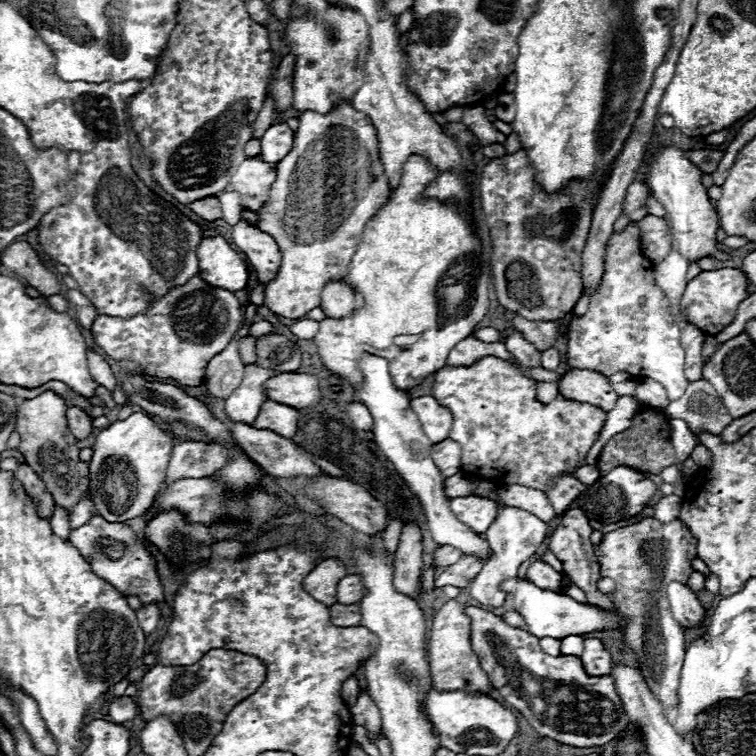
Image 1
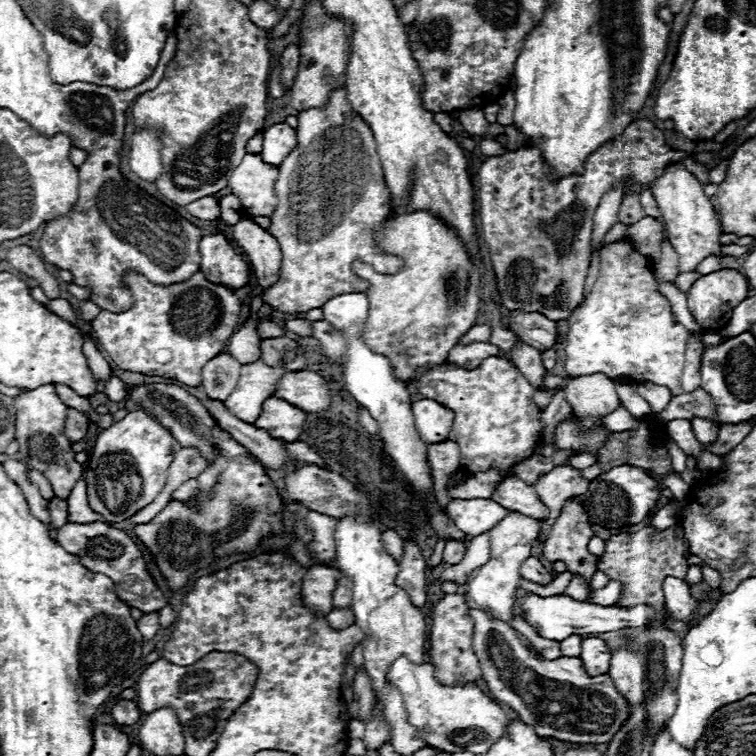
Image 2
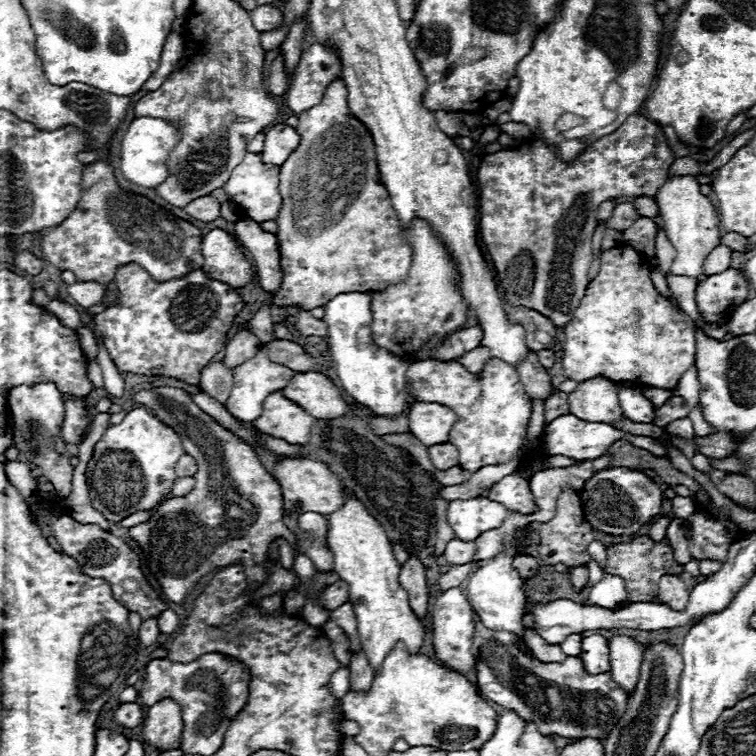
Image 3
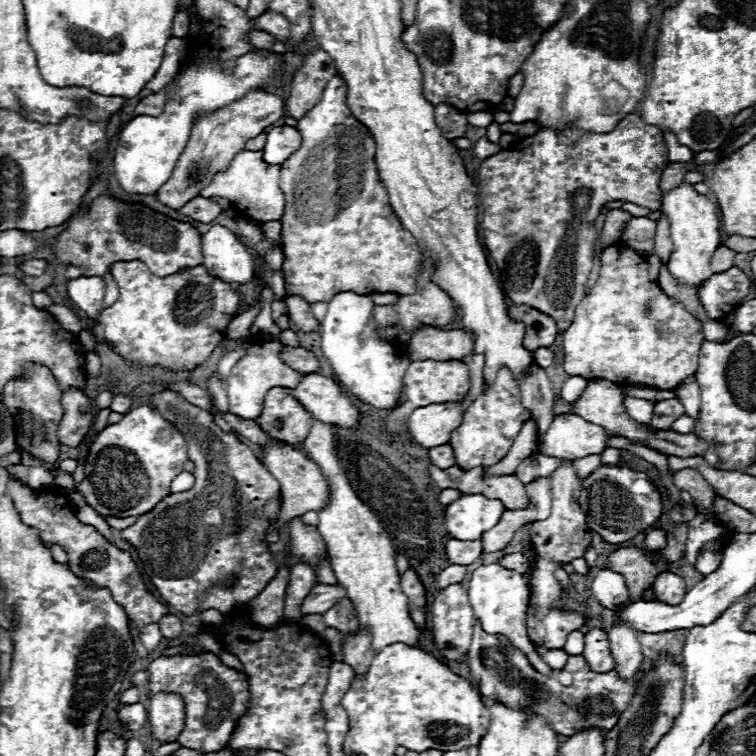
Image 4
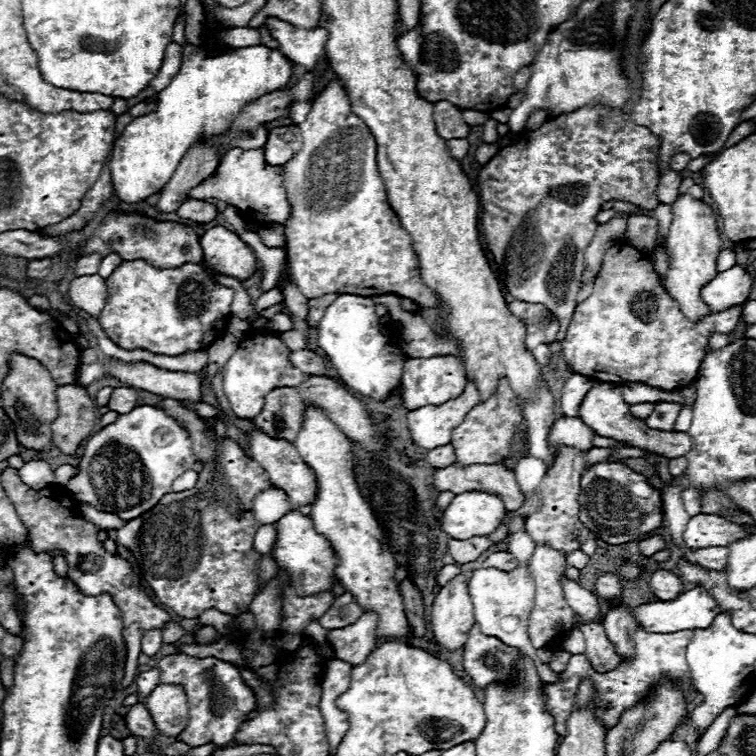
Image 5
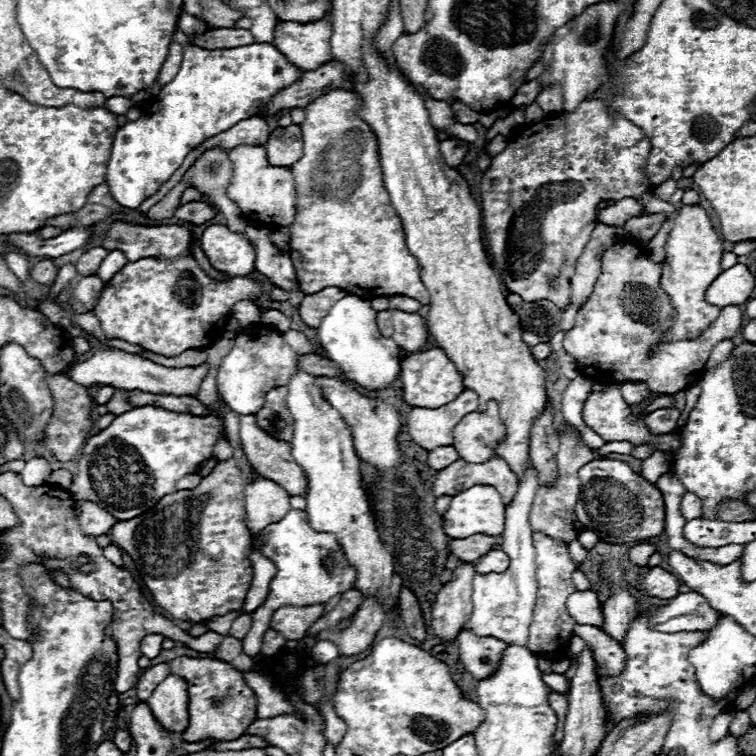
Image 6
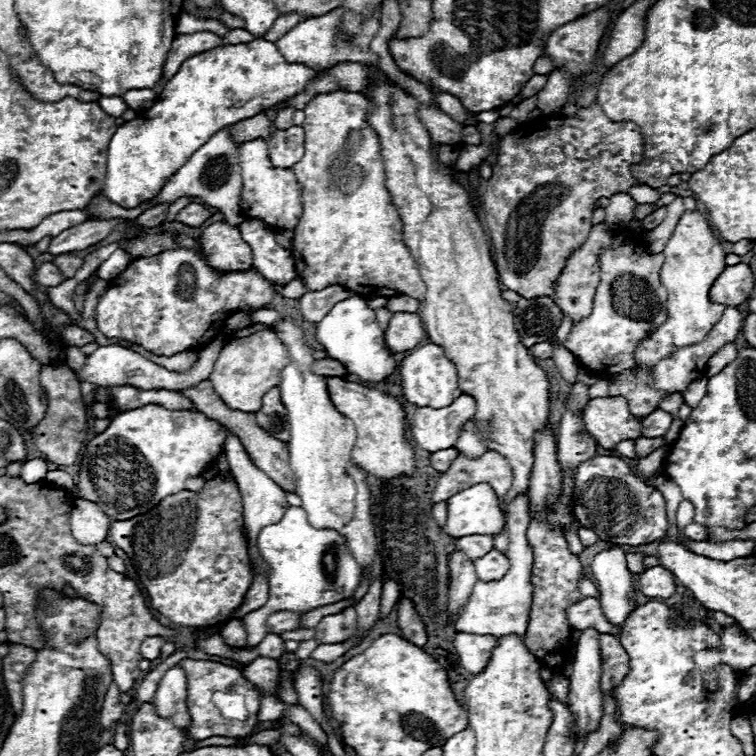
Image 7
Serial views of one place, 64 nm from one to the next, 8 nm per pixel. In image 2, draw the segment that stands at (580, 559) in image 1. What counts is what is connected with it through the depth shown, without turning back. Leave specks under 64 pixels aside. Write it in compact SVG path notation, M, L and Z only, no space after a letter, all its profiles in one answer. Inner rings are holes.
M572 498L564 504L560 516L556 518L546 542L544 542L544 556L550 560L550 562L556 562L556 560L562 560L566 564L566 570L572 572L572 574L580 574L584 580L586 580L586 586L588 586L588 598L592 598L594 594L594 588L590 586L590 580L594 578L598 566L596 566L596 556L590 554L588 550L588 542L590 538L594 536L592 528L590 528L590 520L582 508L582 504L578 502L578 498Z

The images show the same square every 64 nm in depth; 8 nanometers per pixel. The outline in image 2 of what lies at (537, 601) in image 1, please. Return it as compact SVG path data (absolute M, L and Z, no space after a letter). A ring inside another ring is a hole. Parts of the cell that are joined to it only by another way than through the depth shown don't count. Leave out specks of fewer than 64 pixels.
M526 594L520 598L520 608L522 616L526 622L540 634L542 638L558 640L562 642L564 638L572 634L592 634L592 632L610 632L610 630L620 630L620 628L636 628L646 624L648 620L658 618L658 612L654 612L648 606L636 606L636 608L616 608L616 606L600 606L600 604L590 604L590 602L578 602L566 594L560 596L538 596L538 594Z

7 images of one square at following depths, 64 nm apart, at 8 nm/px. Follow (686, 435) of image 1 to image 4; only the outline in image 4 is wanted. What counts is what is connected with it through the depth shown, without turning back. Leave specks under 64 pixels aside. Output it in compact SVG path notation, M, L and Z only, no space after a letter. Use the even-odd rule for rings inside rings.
M680 416L674 424L672 424L672 432L692 432L692 428L694 428L694 420L690 418L690 416Z

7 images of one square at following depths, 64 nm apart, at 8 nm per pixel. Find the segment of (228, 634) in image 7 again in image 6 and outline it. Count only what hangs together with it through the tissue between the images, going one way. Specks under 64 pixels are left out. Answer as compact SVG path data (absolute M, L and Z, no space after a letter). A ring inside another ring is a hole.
M240 614L234 622L232 622L232 630L230 630L230 636L234 638L244 638L248 634L248 630L252 628L252 616L250 614Z

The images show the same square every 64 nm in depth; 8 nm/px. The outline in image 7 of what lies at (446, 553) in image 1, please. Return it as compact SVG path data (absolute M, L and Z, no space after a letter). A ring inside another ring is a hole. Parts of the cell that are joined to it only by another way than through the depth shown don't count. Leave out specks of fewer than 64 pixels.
M472 534L468 538L458 538L456 548L462 550L470 560L476 560L488 554L488 550L494 550L494 538L486 534Z

